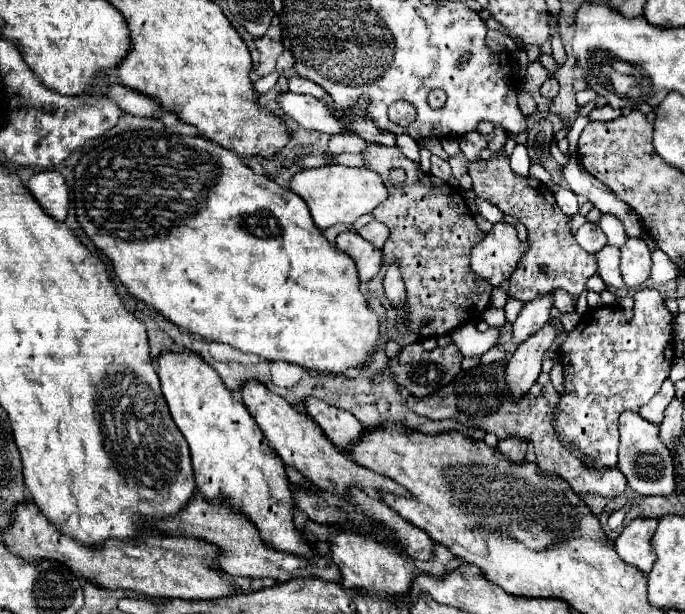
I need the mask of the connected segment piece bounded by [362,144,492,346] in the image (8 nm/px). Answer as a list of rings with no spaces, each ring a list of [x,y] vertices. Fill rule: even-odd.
[[[370,144],[362,152],[366,160],[366,168],[378,172],[390,192],[388,200],[384,200],[372,214],[378,222],[384,222],[390,228],[390,238],[384,244],[384,264],[376,278],[368,282],[368,290],[374,292],[380,302],[384,304],[390,322],[388,322],[388,336],[390,340],[398,342],[400,346],[408,346],[412,342],[420,342],[428,336],[450,334],[460,324],[468,322],[472,314],[484,312],[490,308],[490,292],[492,284],[478,278],[470,270],[470,250],[478,240],[486,234],[478,228],[476,220],[472,218],[466,200],[446,182],[424,174],[420,164],[408,160],[398,146],[382,146]],[[402,168],[406,172],[404,186],[394,186],[390,180],[390,170]],[[390,264],[398,264],[402,268],[402,280],[406,284],[406,318],[410,320],[410,332],[400,334],[396,330],[396,316],[398,312],[388,302],[382,290],[382,280],[386,276],[386,268]]]

